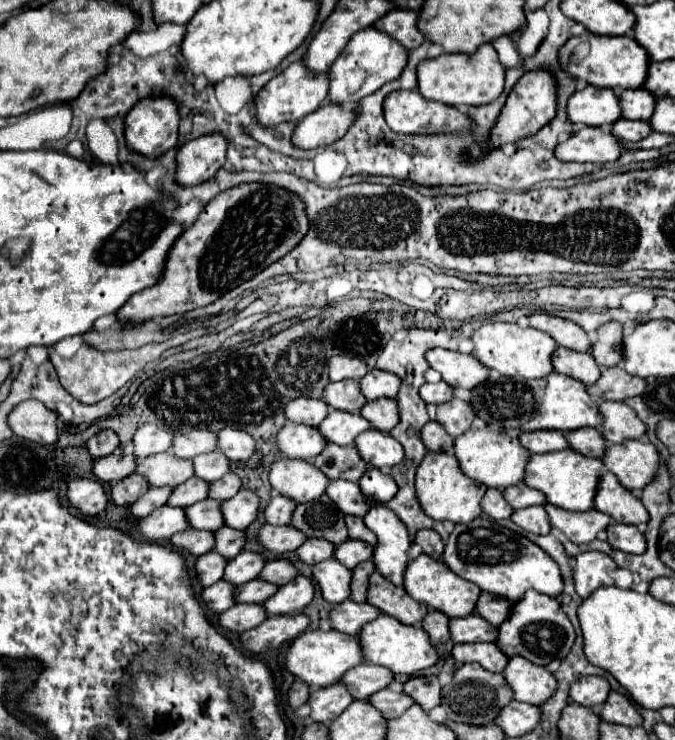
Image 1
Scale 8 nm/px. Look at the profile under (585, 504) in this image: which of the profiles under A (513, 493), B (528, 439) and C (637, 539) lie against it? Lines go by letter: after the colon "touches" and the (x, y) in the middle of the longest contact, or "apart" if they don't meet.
A: touches (536, 490)
B: touches (550, 451)
C: apart

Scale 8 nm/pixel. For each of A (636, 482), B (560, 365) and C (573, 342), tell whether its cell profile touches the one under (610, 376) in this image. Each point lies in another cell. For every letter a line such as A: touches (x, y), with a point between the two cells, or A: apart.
A: apart
B: touches (597, 380)
C: apart

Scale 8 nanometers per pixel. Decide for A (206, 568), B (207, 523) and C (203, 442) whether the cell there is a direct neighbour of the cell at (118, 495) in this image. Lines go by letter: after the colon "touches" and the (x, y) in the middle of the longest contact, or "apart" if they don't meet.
A: apart
B: apart
C: apart

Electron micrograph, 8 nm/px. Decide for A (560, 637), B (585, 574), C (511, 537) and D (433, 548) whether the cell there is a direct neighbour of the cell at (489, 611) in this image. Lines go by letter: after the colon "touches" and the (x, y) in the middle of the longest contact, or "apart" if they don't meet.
A: touches (507, 616)
B: apart
C: touches (498, 595)
D: apart

